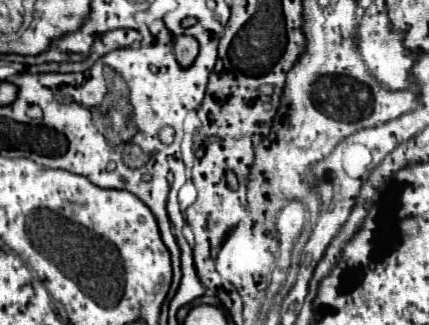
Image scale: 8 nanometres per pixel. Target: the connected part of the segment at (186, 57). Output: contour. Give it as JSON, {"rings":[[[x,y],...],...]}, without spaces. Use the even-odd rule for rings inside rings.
{"rings":[[[178,35],[174,39],[174,53],[176,53],[176,59],[180,61],[180,65],[188,67],[188,65],[192,65],[192,61],[198,55],[198,41],[190,35]]]}

